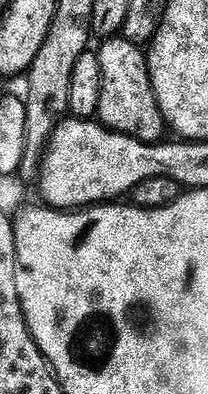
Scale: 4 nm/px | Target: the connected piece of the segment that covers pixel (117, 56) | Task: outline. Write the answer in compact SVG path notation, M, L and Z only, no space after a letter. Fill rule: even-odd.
M124 35L109 37L99 46L102 67L102 99L98 103L96 117L99 124L113 133L121 133L139 141L156 143L166 133L166 122L156 102L152 80L148 75L148 63L143 48L139 49Z

